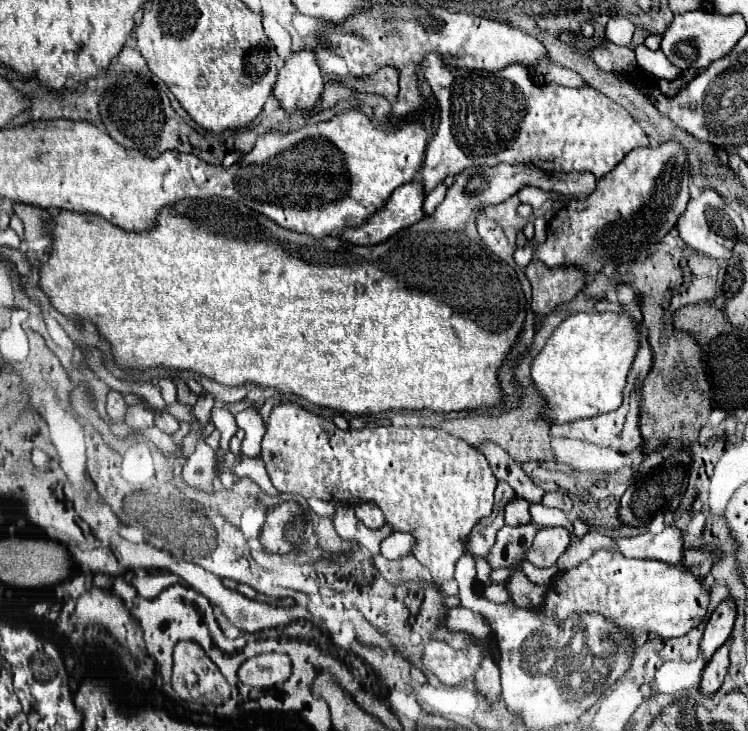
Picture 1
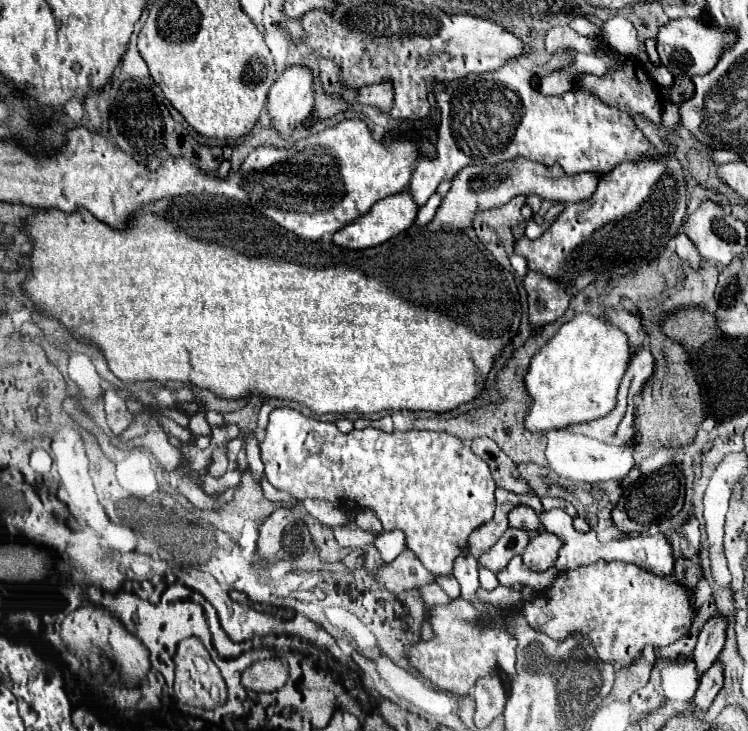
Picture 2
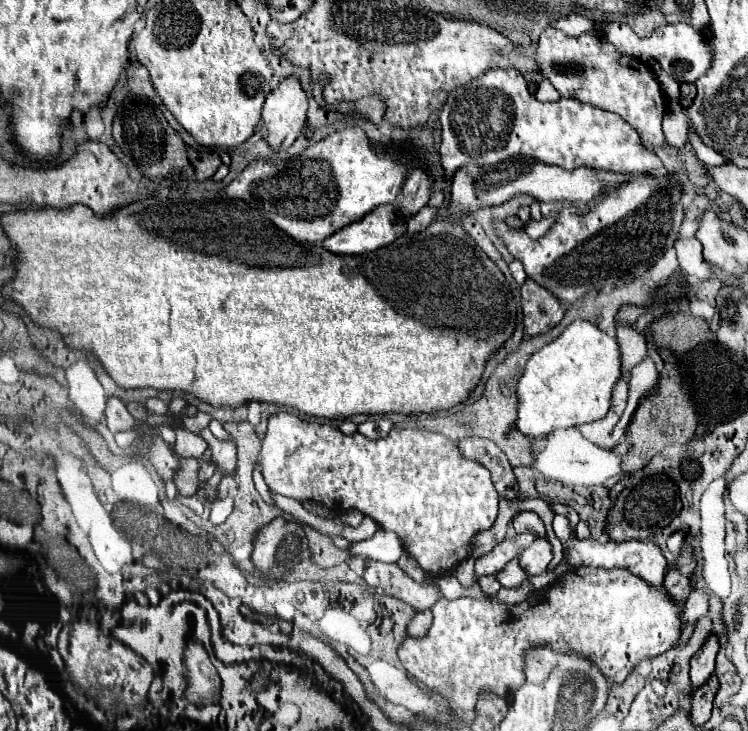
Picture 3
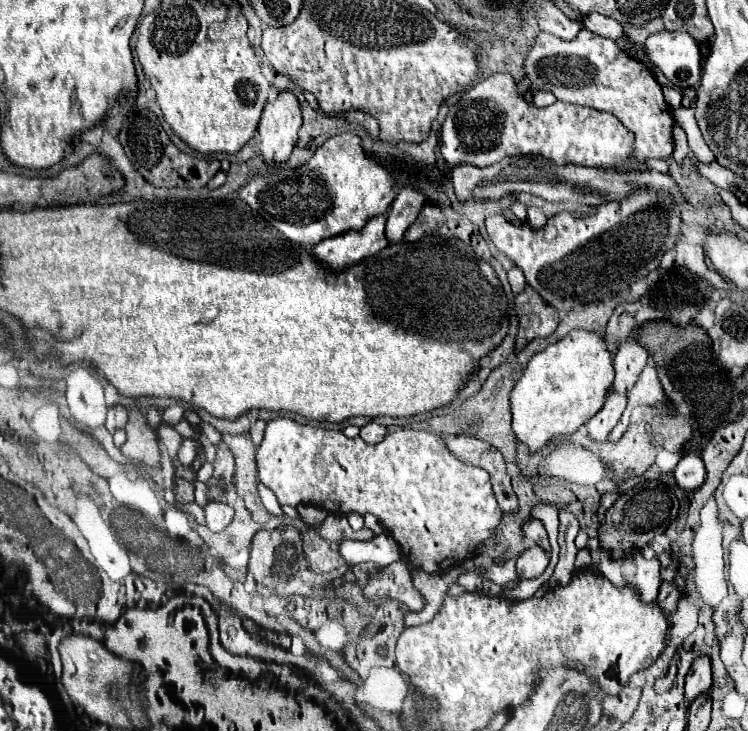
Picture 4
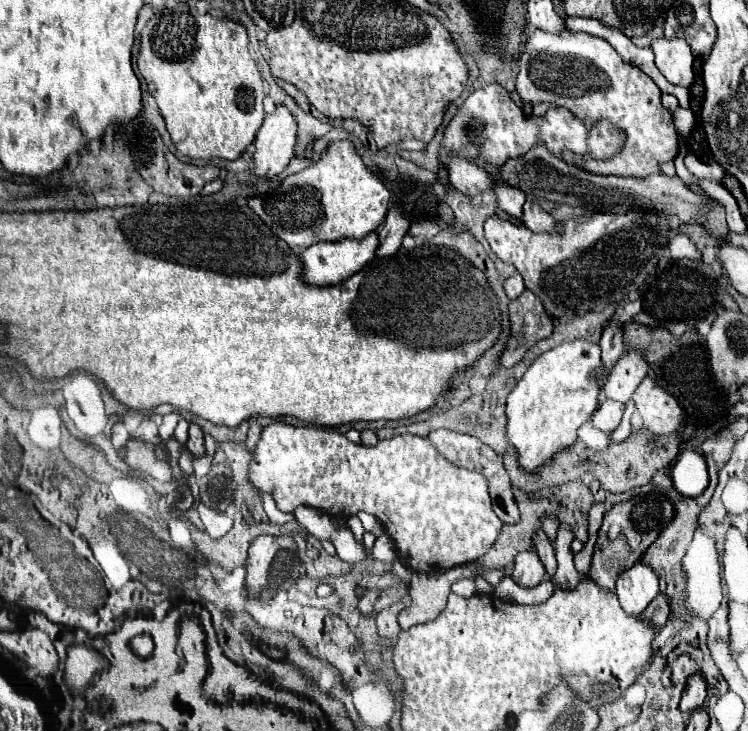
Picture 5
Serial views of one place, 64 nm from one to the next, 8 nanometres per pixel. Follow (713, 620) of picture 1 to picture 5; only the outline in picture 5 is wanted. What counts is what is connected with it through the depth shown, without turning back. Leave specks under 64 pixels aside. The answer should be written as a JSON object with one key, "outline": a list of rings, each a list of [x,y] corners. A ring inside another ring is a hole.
{"outline":[[[700,672],[692,674],[688,678],[686,688],[684,688],[684,694],[682,694],[682,700],[680,700],[680,710],[690,714],[694,708],[704,706],[704,702],[706,702],[706,688],[708,688],[708,684],[706,684],[704,676]]]}

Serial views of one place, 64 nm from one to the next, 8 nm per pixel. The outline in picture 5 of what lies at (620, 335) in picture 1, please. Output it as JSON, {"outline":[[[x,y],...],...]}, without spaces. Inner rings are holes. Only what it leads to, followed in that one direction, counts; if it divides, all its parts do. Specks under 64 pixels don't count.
{"outline":[[[584,338],[562,342],[552,350],[540,354],[524,372],[522,380],[508,394],[508,426],[506,434],[510,446],[516,446],[518,460],[528,472],[538,472],[538,466],[552,460],[552,456],[576,442],[578,428],[590,420],[598,408],[598,394],[602,390],[604,364],[600,346]]]}

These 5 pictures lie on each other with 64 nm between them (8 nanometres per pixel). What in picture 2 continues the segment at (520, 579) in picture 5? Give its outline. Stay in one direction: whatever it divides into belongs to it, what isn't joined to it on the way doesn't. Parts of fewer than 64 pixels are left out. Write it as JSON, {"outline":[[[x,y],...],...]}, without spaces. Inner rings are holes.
{"outline":[[[546,530],[538,532],[522,554],[524,564],[532,570],[548,570],[550,566],[554,566],[560,548],[562,548],[562,540],[556,534]]]}

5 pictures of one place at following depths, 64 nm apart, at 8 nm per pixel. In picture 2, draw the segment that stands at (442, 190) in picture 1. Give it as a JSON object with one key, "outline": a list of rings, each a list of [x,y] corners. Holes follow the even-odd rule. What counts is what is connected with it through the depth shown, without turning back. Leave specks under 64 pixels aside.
{"outline":[[[434,192],[434,194],[428,198],[428,202],[426,202],[424,206],[420,206],[420,210],[418,210],[418,218],[416,218],[416,224],[428,224],[428,222],[434,218],[434,214],[436,214],[440,202],[442,202],[442,196],[440,196],[438,192]]]}

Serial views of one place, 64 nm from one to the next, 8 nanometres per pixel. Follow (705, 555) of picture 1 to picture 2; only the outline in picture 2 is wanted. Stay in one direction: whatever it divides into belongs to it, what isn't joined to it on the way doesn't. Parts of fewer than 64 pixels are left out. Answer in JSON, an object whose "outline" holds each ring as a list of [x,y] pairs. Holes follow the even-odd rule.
{"outline":[[[678,558],[676,568],[674,568],[674,576],[680,578],[684,582],[684,586],[696,586],[696,582],[702,580],[704,572],[702,572],[702,566],[698,560]]]}

